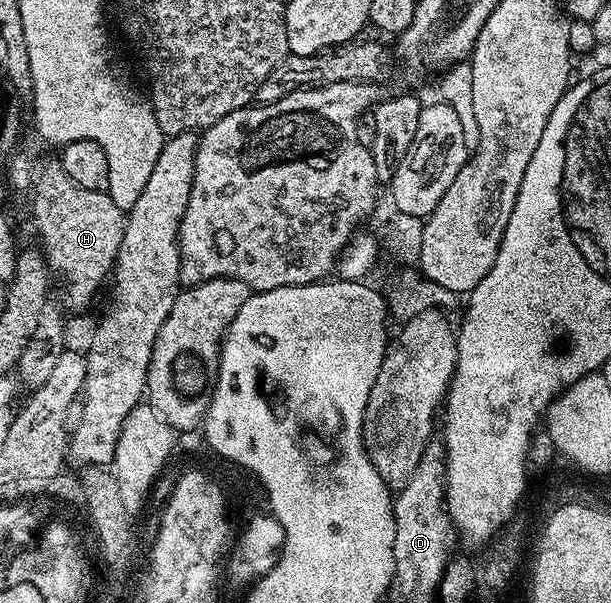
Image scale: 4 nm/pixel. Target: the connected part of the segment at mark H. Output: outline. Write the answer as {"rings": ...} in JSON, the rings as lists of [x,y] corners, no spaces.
{"rings":[[[60,160],[49,161],[41,170],[36,170],[31,194],[33,193],[33,225],[41,236],[40,248],[45,255],[45,262],[49,265],[50,274],[61,280],[65,288],[66,310],[85,309],[93,301],[93,296],[101,289],[101,284],[106,284],[107,278],[112,274],[114,265],[117,264],[119,247],[123,243],[123,231],[125,230],[126,210],[118,207],[110,199],[108,192],[87,191],[87,187],[79,187],[63,171]]]}

